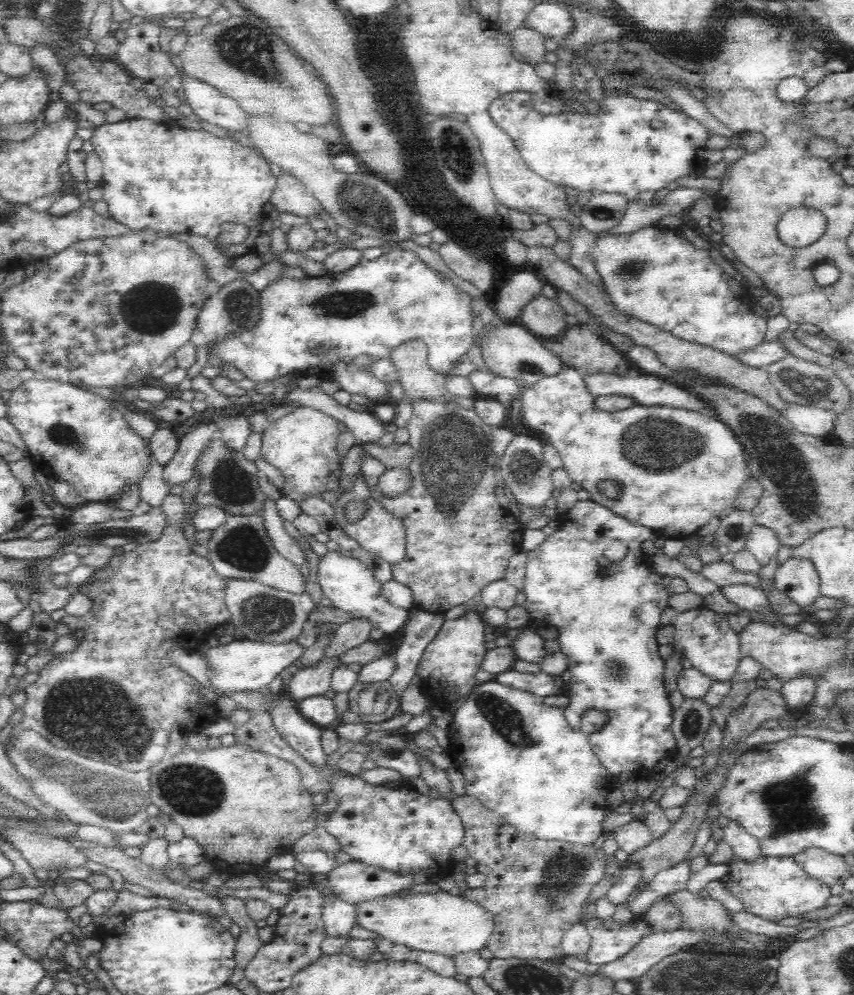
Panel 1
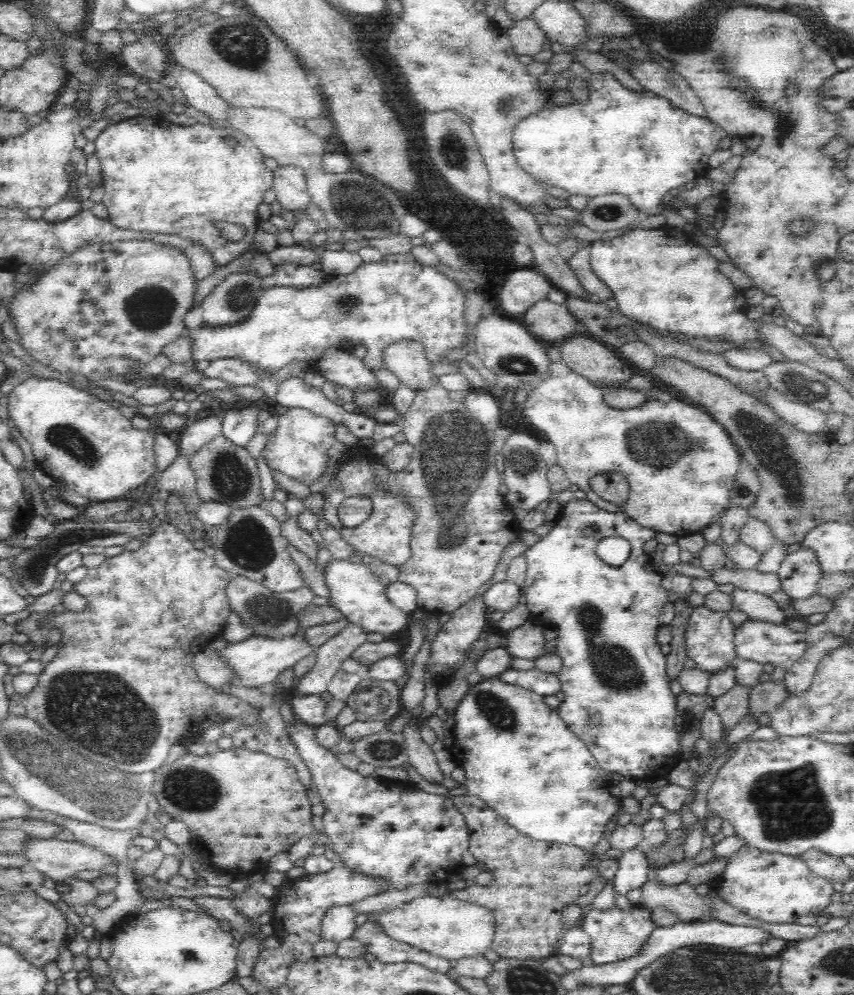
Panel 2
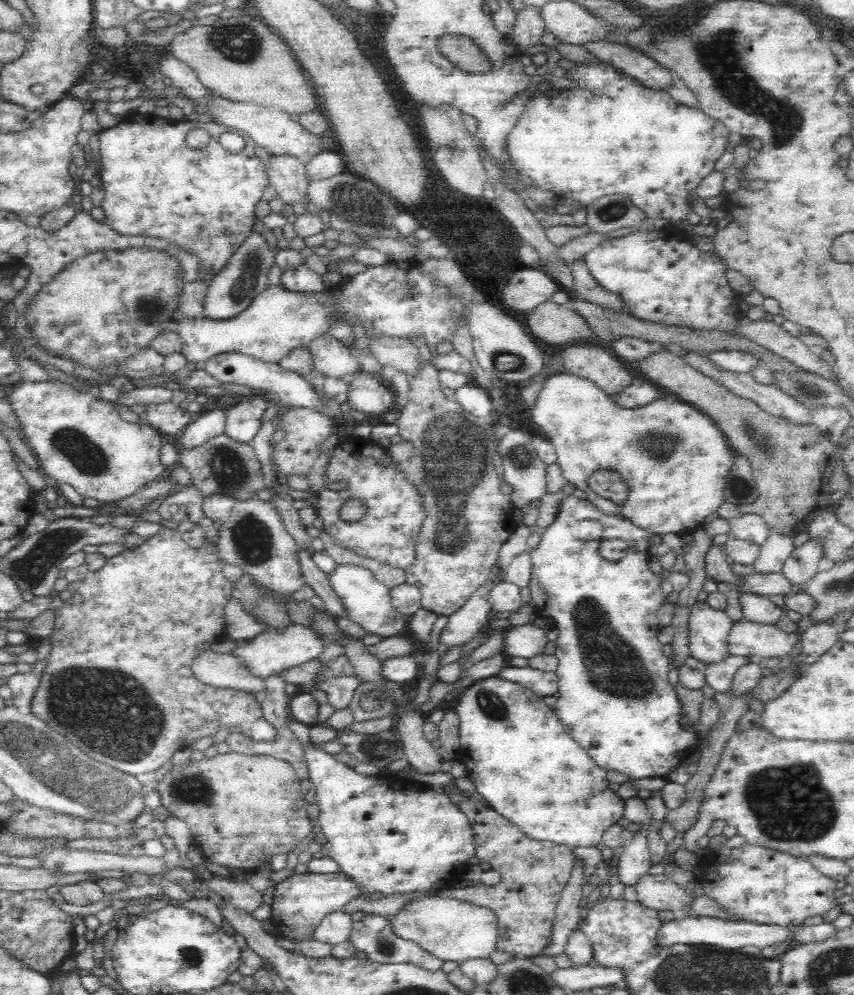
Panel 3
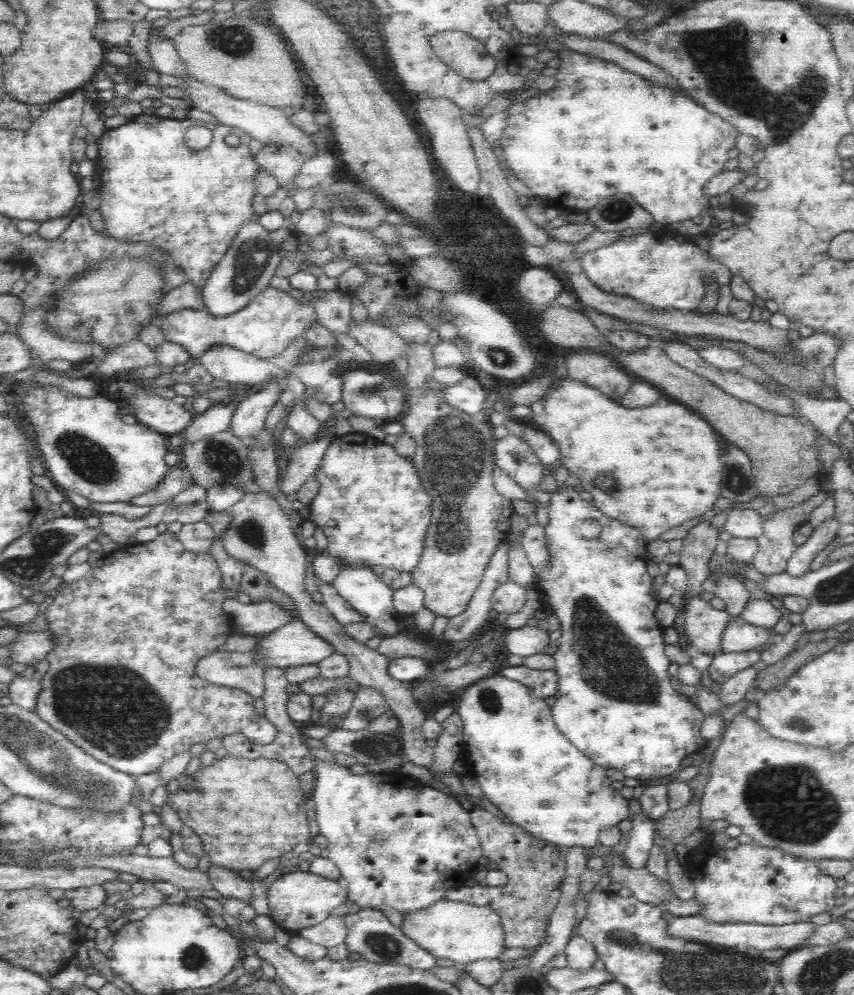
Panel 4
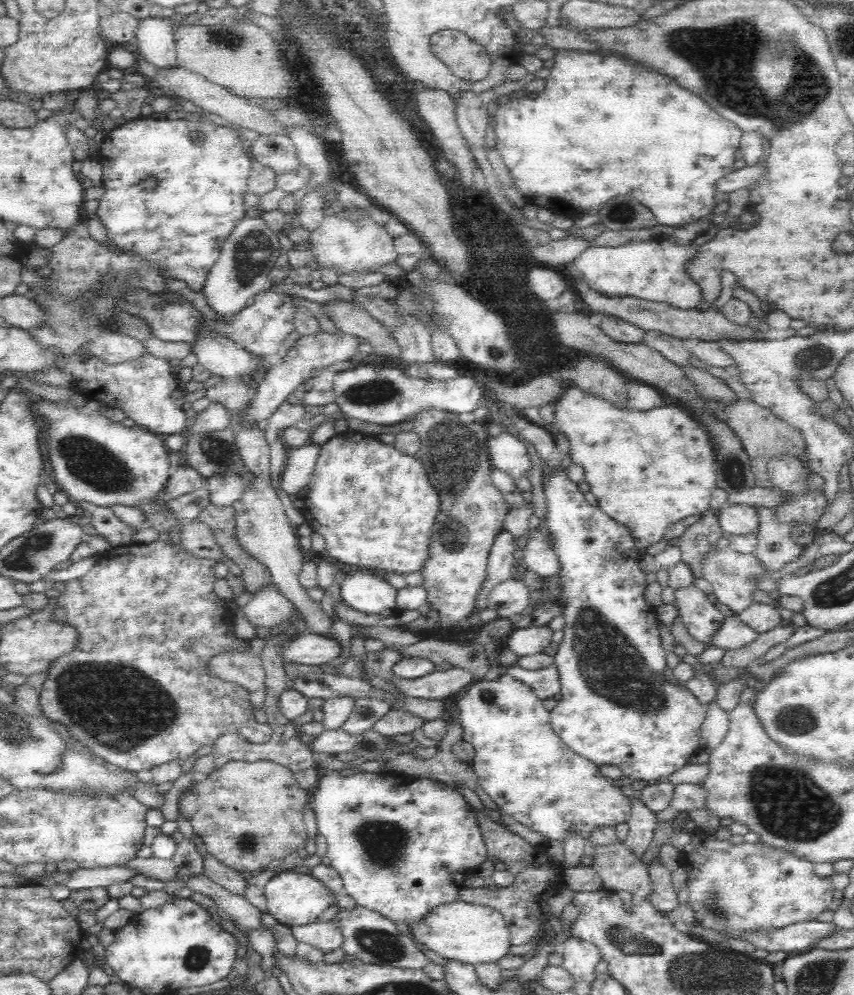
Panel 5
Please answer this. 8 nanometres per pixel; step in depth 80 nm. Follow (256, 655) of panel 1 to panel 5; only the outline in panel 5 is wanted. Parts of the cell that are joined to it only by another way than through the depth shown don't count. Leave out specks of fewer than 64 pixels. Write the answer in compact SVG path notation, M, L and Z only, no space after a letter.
M314 632L304 633L285 640L283 657L286 662L296 662L308 666L322 667L335 661L342 654L340 643L333 637Z

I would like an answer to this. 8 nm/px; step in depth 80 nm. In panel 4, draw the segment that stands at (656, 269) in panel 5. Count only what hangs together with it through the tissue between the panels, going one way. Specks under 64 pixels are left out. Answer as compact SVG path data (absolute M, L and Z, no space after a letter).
M662 231L624 237L622 240L588 250L576 257L588 280L606 293L630 297L638 302L652 304L656 308L674 308L697 312L704 298L704 284L711 274L719 285L716 297L716 314L728 315L728 304L734 300L730 292L733 274L720 263L710 259L700 244L684 241L683 235L670 236Z

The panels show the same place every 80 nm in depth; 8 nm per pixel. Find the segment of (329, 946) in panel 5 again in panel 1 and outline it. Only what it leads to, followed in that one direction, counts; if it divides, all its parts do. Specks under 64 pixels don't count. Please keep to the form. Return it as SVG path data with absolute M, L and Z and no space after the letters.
M328 898L322 909L326 937L350 938L356 922L356 905L338 898Z

